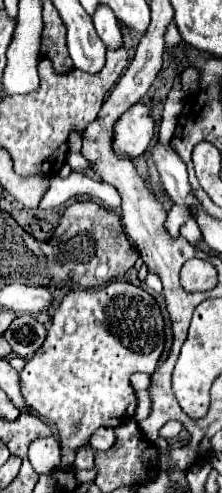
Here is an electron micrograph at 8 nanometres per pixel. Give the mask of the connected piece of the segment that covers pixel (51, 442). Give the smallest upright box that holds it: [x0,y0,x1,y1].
[28,436,61,474]

